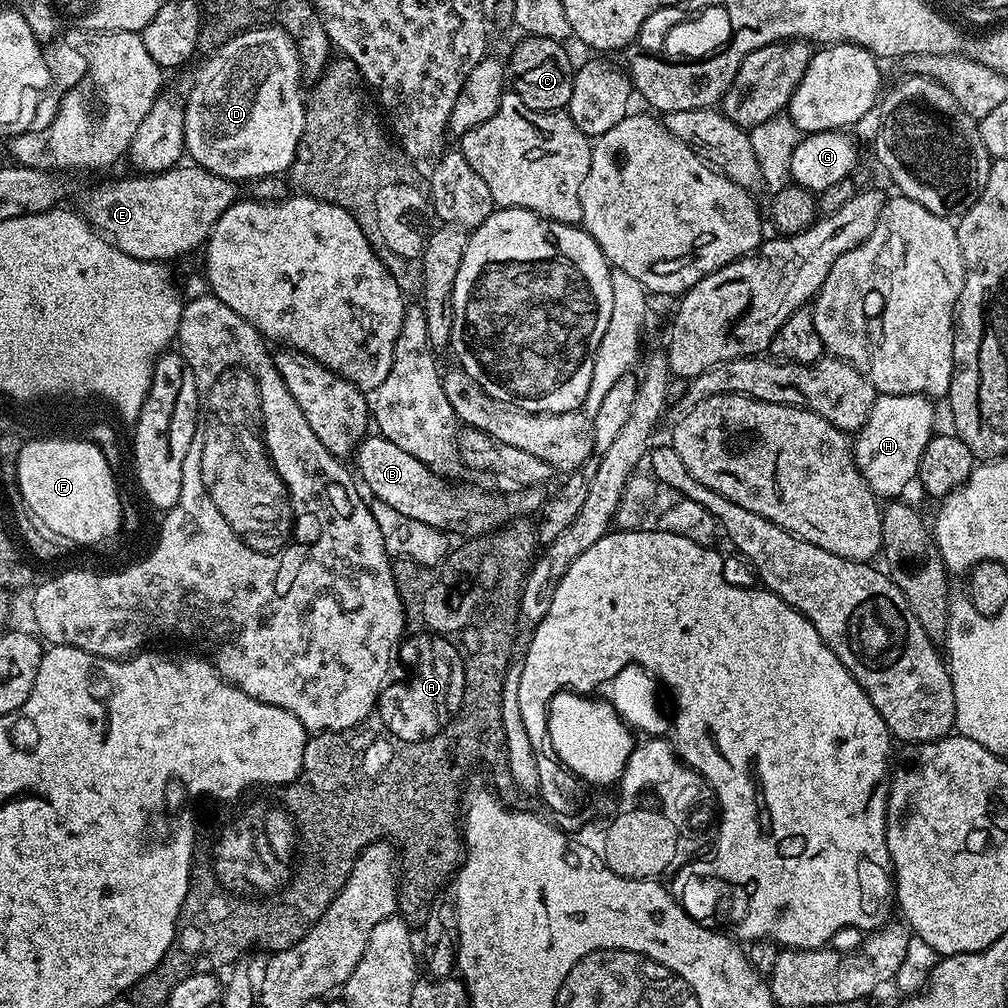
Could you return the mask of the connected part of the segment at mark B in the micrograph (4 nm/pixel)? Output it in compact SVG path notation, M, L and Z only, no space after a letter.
M368 434L365 435L364 439L360 441L360 444L356 447L356 451L354 453L354 461L356 460L356 468L355 471L358 473L360 471L359 479L362 481L364 479L363 487L367 489L369 488L370 491L373 493L371 494L375 499L381 500L382 502L386 502L386 506L392 506L399 513L408 515L412 519L417 519L418 522L425 523L426 526L438 528L441 530L451 530L450 528L457 528L460 532L468 532L466 533L469 537L477 537L484 535L485 532L492 532L496 528L500 528L503 524L507 524L509 520L513 518L524 518L527 517L529 514L528 512L532 512L535 510L536 507L539 506L540 503L543 505L546 500L546 493L544 494L544 488L537 486L537 487L521 487L519 490L512 490L514 492L510 493L509 496L499 496L496 492L483 492L480 488L463 488L460 484L452 484L456 482L449 482L445 477L435 473L432 471L431 468L427 468L425 464L422 462L418 462L418 458L414 458L410 454L406 454L406 450L402 450L402 446L394 446L394 442L390 442L384 436L379 434Z

